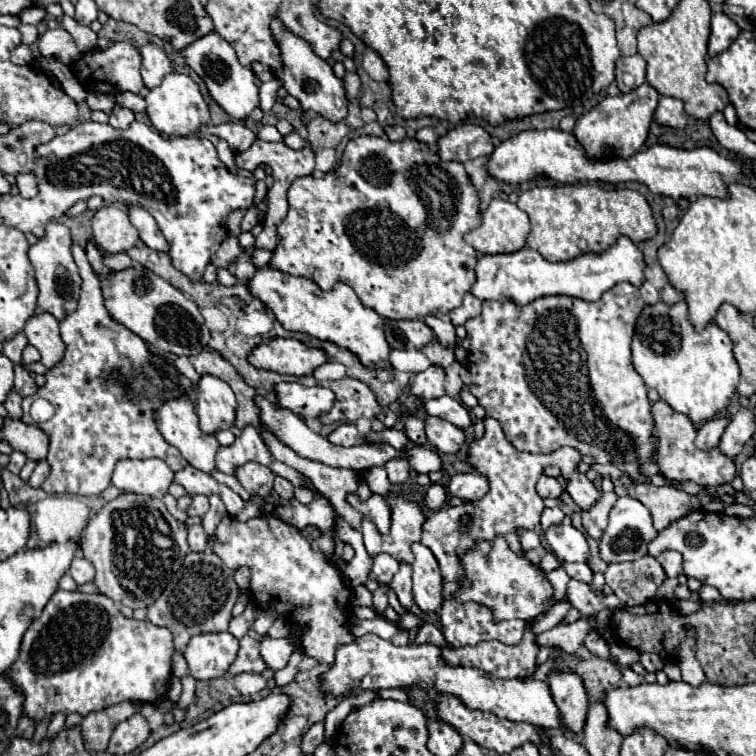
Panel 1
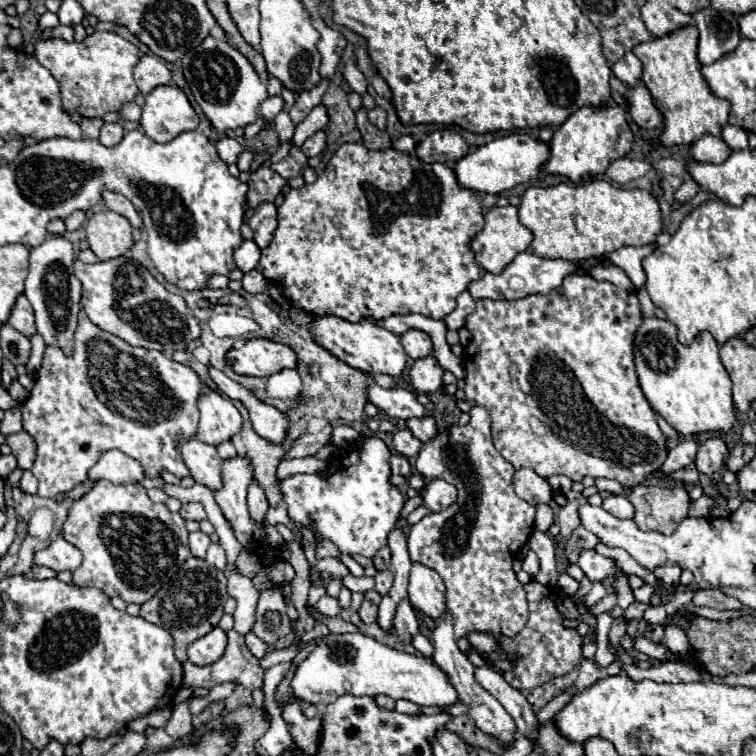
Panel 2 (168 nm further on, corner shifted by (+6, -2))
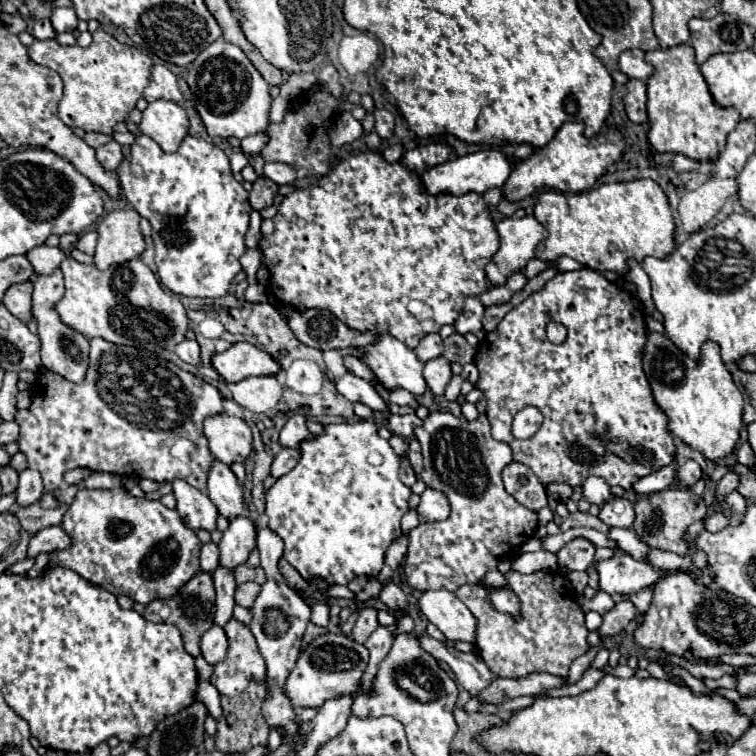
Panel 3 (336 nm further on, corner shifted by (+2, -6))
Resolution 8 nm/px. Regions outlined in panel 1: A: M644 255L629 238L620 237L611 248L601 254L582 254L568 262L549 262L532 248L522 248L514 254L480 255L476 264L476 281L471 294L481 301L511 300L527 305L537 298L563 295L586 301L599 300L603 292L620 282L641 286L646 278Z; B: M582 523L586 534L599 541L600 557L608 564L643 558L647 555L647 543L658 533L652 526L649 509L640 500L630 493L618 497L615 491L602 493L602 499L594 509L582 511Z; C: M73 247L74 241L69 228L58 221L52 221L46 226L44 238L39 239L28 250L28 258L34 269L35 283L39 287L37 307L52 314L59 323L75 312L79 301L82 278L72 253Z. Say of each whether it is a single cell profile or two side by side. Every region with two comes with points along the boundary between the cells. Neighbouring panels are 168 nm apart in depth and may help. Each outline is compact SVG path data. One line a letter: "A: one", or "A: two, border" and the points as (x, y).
A: one
B: two, border (618, 497), (609, 509), (607, 524), (599, 541)
C: one

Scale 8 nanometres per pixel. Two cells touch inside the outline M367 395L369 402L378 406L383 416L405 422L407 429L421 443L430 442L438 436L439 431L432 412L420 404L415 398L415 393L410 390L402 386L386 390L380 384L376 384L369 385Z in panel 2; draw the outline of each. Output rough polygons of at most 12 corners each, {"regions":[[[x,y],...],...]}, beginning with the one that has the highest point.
{"regions":[[[369,385],[369,402],[383,416],[405,422],[432,416],[415,393],[402,386]],[[432,416],[405,421],[413,436],[425,444],[438,436]]]}

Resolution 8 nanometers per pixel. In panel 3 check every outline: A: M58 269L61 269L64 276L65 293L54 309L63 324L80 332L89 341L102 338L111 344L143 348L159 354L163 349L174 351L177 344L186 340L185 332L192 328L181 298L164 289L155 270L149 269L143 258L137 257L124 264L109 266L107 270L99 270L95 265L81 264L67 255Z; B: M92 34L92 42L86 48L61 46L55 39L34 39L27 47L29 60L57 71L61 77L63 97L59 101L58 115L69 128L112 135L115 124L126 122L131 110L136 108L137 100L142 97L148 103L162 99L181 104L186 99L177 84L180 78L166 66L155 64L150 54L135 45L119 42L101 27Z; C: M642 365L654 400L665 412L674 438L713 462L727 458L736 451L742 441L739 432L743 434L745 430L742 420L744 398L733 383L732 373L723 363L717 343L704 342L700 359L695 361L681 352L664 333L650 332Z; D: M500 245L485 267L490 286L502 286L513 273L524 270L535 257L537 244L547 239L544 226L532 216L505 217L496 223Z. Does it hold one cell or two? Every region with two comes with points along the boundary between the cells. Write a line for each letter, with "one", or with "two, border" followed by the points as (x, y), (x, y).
A: one
B: two, border (155, 64), (150, 69), (149, 81), (143, 91), (144, 96)
C: one
D: one

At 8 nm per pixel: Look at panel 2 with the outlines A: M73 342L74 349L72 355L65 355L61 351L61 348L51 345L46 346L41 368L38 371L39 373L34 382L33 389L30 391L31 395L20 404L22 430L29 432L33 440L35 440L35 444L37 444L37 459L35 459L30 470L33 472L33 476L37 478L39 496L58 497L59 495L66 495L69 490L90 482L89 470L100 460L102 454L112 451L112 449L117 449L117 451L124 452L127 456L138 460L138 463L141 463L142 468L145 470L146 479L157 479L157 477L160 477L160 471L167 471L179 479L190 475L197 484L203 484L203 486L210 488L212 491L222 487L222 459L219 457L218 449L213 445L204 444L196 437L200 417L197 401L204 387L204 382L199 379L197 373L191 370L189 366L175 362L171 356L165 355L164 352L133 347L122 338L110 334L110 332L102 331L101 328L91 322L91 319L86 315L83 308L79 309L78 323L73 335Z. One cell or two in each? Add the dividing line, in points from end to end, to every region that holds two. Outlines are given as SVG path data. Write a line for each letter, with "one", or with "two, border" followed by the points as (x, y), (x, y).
A: two, border (195, 435), (180, 438), (175, 443), (176, 450), (190, 474)

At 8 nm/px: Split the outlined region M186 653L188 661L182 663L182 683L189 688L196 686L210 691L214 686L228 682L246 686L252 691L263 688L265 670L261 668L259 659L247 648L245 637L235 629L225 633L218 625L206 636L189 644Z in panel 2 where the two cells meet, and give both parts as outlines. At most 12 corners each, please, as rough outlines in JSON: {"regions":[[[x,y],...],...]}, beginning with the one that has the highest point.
{"regions":[[[218,625],[189,644],[188,662],[199,667],[217,662],[228,644]],[[228,630],[225,654],[182,663],[182,683],[209,691],[228,682],[263,688],[265,670],[245,637]]]}

